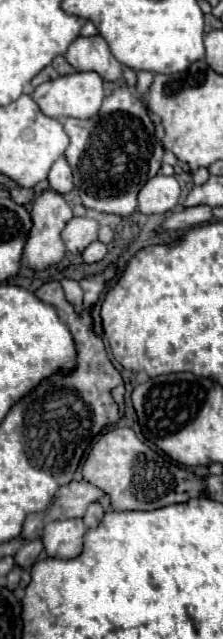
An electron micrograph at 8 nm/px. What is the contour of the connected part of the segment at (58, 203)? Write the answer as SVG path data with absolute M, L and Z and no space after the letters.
M47 189L33 201L31 219L33 219L33 227L31 227L31 233L29 233L25 251L23 251L23 265L31 267L31 269L45 269L49 265L59 263L65 255L65 245L63 245L63 239L61 239L61 231L73 219L69 203L65 201L65 197L61 193L55 193L51 189Z

